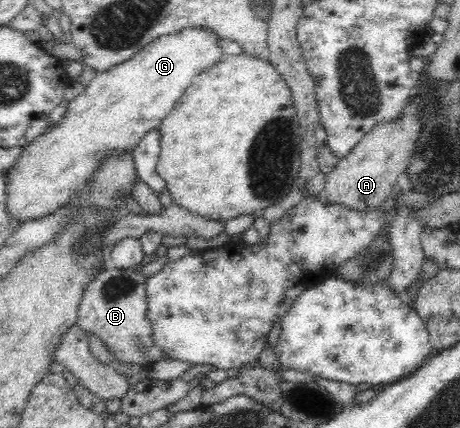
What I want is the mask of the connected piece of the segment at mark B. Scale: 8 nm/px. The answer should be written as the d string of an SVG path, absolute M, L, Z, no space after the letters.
M139 268L103 269L84 289L78 307L77 325L87 335L96 335L121 364L141 365L150 371L153 365L167 359L166 353L154 342L152 320L148 318L146 279Z

